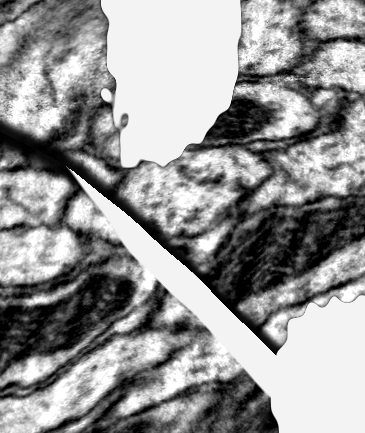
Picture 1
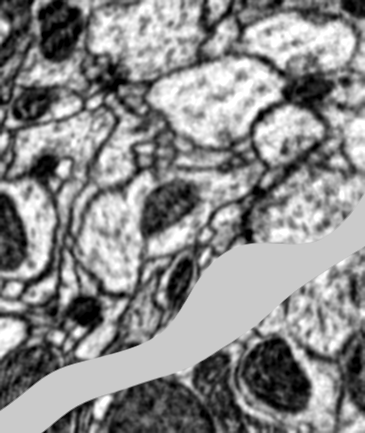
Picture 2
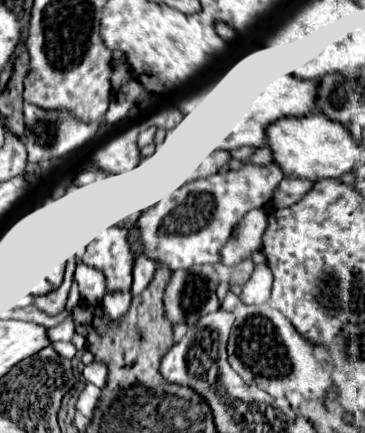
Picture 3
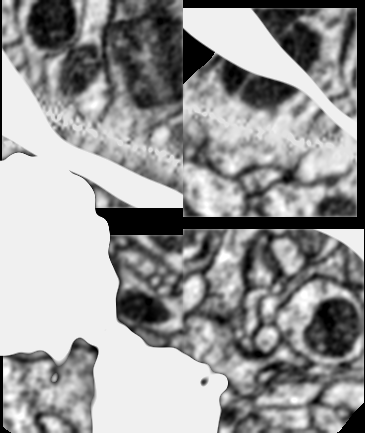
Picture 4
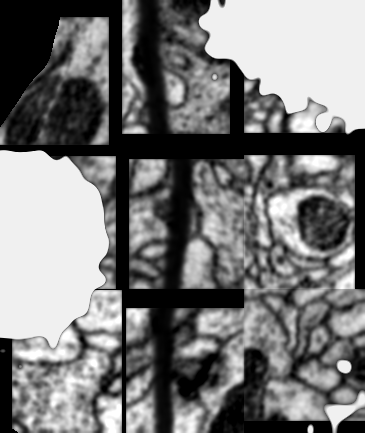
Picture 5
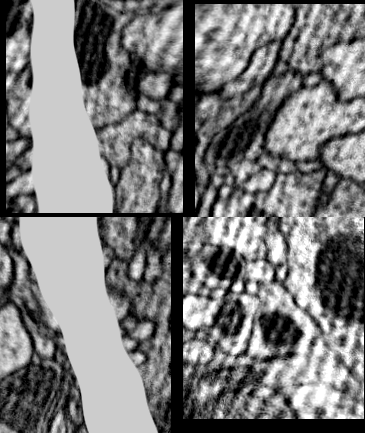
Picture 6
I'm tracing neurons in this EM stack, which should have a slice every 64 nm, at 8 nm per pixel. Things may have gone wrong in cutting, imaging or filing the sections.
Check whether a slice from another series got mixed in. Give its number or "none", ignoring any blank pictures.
1

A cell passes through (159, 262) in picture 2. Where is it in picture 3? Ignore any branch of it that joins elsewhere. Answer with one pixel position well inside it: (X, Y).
(142, 272)

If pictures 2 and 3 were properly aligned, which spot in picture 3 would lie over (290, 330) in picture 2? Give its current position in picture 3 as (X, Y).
(275, 306)

